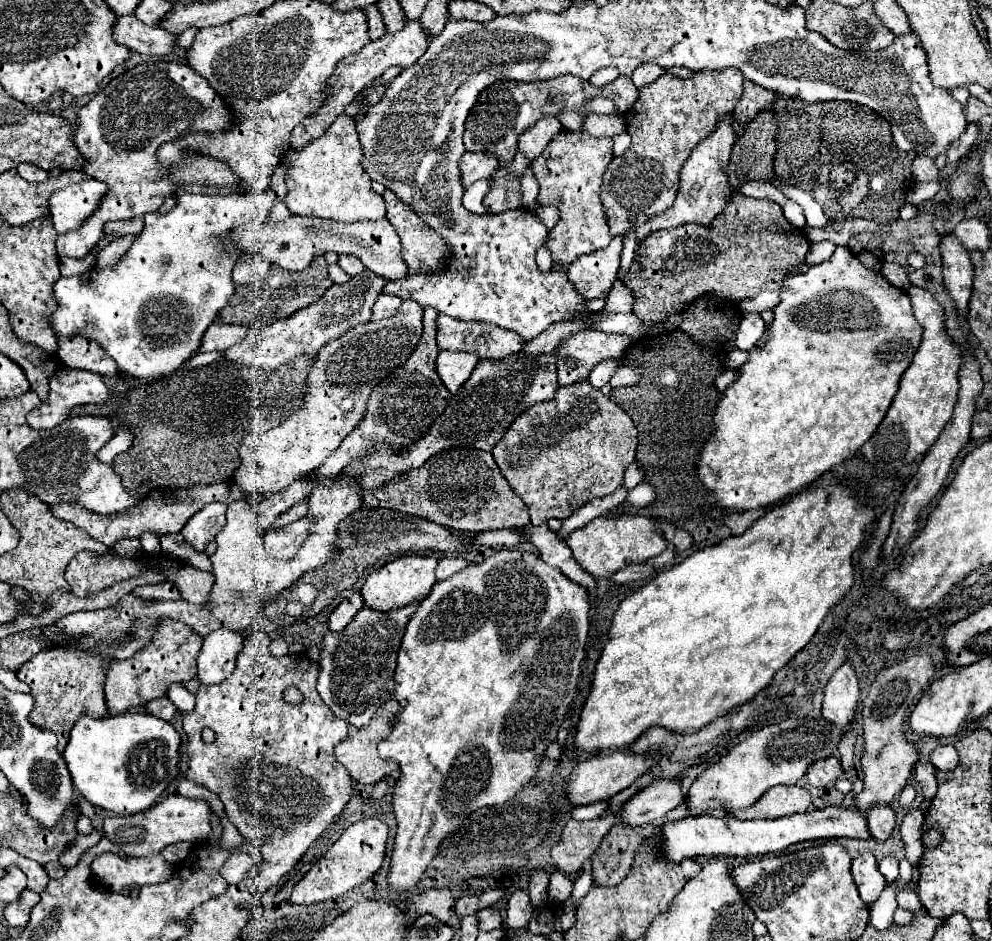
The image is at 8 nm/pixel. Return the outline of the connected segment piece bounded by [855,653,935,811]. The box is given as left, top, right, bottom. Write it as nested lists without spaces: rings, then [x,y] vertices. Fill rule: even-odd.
[[[917,653],[893,667],[881,669],[875,681],[871,683],[869,695],[863,699],[861,705],[861,721],[863,721],[863,735],[865,735],[861,769],[865,773],[863,779],[865,787],[855,797],[857,809],[867,811],[875,803],[891,803],[895,795],[901,793],[901,789],[907,785],[907,777],[911,775],[911,769],[919,759],[919,753],[915,745],[907,739],[903,731],[903,723],[917,693],[921,693],[929,685],[933,675],[935,675],[933,659],[927,653]]]

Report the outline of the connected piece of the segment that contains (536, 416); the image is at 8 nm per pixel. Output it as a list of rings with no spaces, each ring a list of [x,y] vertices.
[[[585,379],[559,387],[551,401],[525,409],[491,453],[503,477],[527,505],[531,525],[545,525],[553,517],[567,519],[591,499],[621,487],[635,449],[637,429],[631,417]]]

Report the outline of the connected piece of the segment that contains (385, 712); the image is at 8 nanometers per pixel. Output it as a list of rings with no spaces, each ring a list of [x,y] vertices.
[[[395,699],[387,701],[385,705],[381,705],[381,707],[375,711],[375,715],[373,715],[373,719],[371,719],[371,723],[369,723],[367,727],[361,727],[355,735],[347,737],[345,741],[341,741],[341,743],[335,747],[335,759],[337,759],[343,767],[347,767],[349,777],[351,777],[355,783],[377,783],[377,781],[385,779],[387,775],[399,771],[399,765],[397,765],[395,761],[390,759],[384,760],[377,755],[377,743],[379,743],[381,739],[389,737],[397,711],[399,711],[399,703],[397,703]]]

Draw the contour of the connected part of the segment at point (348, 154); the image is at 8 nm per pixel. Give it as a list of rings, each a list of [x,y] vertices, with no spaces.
[[[339,115],[335,119],[333,127],[329,127],[321,137],[313,139],[313,143],[307,143],[303,149],[289,149],[285,155],[285,161],[289,161],[287,169],[287,207],[293,215],[313,215],[313,217],[323,217],[323,219],[335,219],[335,221],[345,221],[345,223],[355,223],[355,217],[361,219],[383,219],[385,217],[385,201],[381,195],[375,195],[371,191],[371,179],[369,175],[363,173],[359,167],[361,163],[361,143],[359,135],[355,131],[355,119],[347,115]]]

